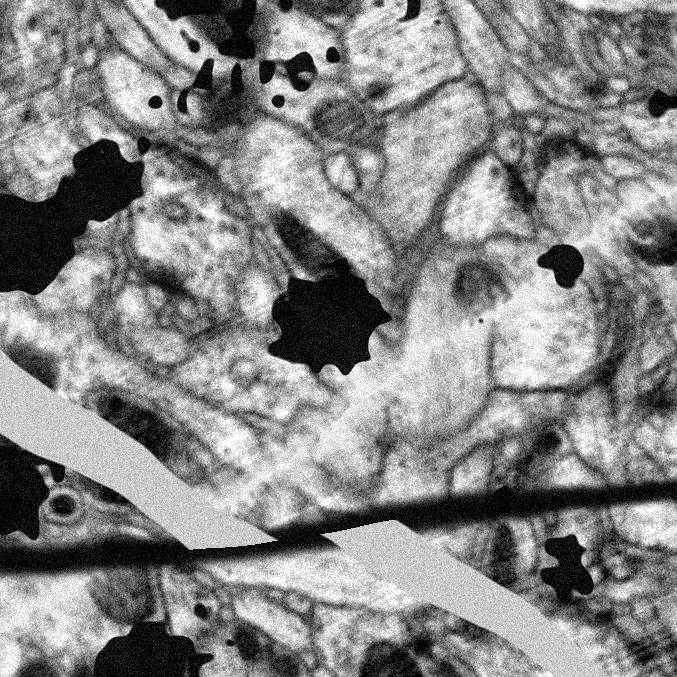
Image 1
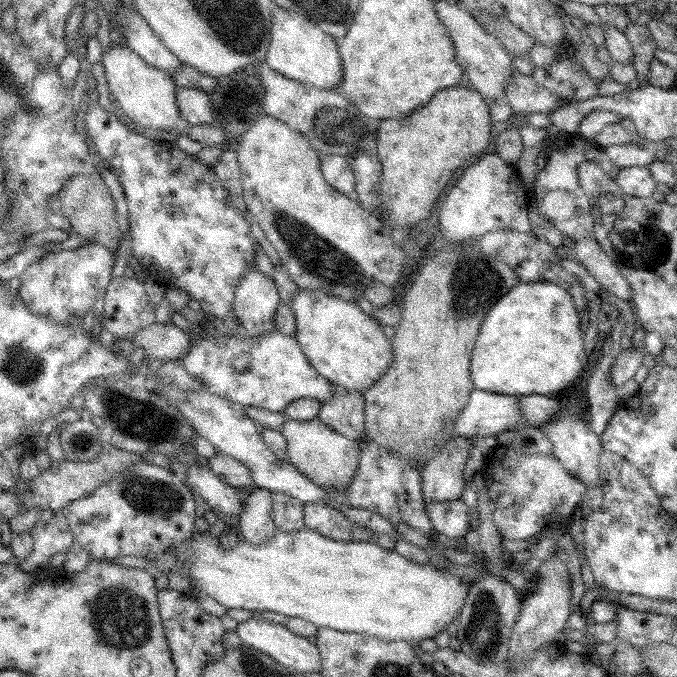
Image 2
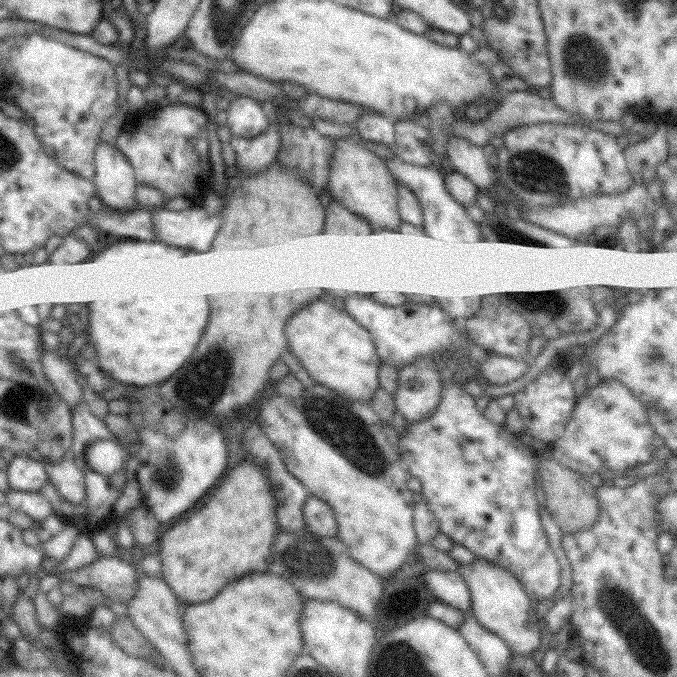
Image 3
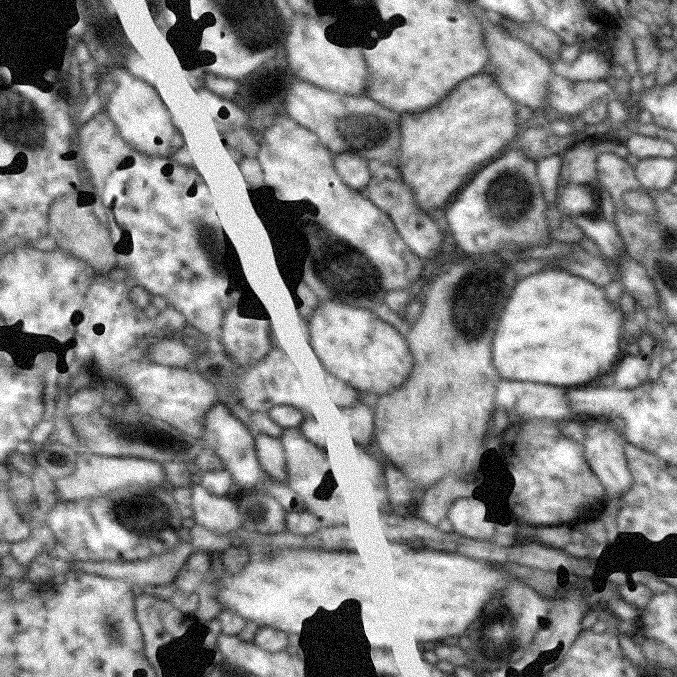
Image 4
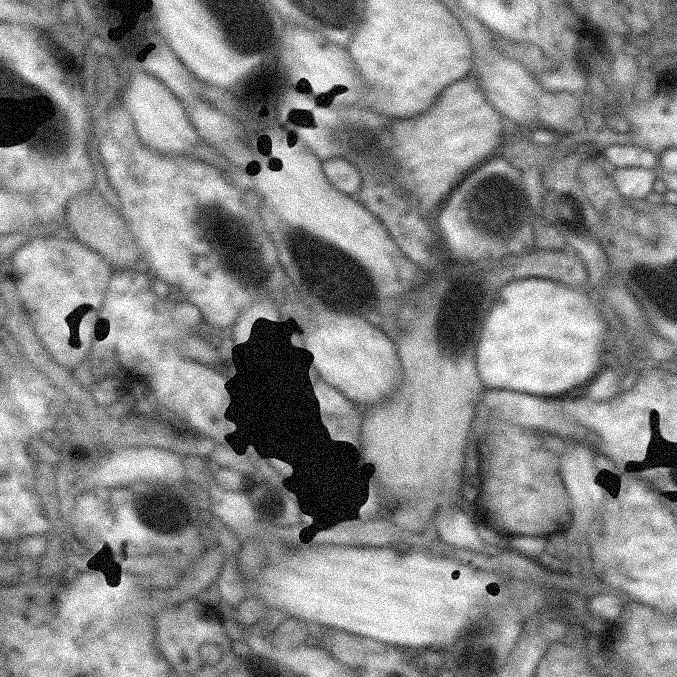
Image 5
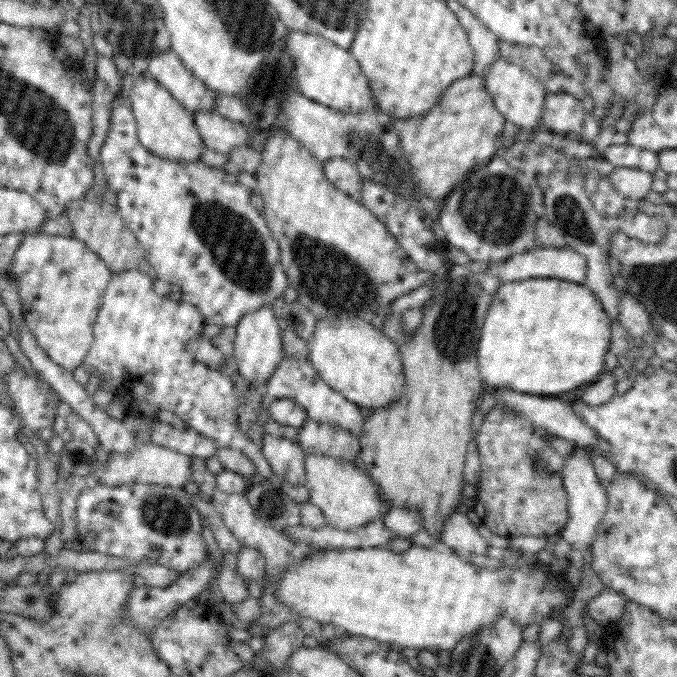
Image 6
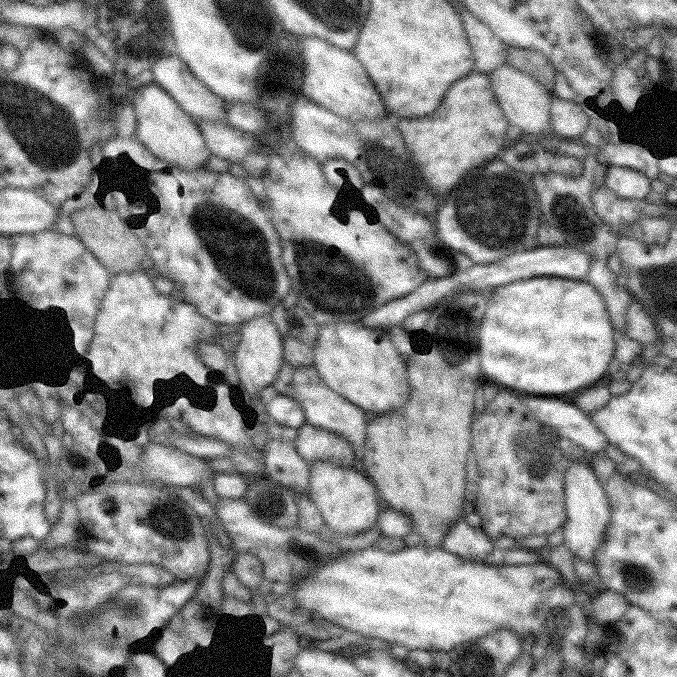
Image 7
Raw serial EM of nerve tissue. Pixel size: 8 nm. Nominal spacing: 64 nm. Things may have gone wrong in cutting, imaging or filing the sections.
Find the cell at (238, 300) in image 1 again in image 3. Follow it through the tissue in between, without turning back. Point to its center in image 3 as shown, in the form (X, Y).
(418, 392)

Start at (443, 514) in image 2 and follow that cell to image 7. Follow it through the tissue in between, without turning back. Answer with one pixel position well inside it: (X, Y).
(471, 544)

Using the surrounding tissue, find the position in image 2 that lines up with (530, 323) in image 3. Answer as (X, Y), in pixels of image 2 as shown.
(153, 394)

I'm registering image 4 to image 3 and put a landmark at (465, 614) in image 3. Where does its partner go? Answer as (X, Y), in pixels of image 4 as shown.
(194, 81)

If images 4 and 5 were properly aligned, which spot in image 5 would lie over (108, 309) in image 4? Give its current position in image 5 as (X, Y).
(128, 300)

